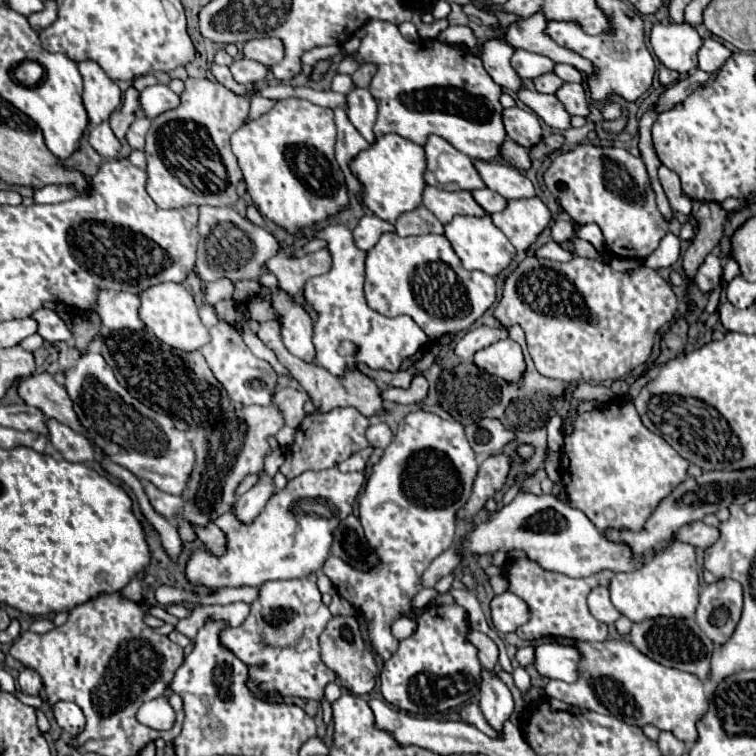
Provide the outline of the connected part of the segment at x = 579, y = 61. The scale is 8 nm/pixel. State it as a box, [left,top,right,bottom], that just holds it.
[505,13,595,75]

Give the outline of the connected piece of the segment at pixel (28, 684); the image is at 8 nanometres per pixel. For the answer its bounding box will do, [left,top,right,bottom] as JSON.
[17,667,43,695]

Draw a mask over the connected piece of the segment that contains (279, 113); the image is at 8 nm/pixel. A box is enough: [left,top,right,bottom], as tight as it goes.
[231,97,349,235]

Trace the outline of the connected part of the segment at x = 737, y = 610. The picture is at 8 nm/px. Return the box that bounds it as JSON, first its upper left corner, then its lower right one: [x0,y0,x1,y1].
[695,579,741,645]

